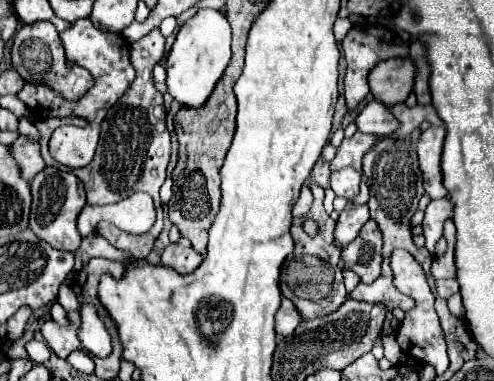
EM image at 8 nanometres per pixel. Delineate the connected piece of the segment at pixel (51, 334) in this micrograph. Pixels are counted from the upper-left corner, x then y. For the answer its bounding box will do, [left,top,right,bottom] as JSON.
[42,312,80,358]

